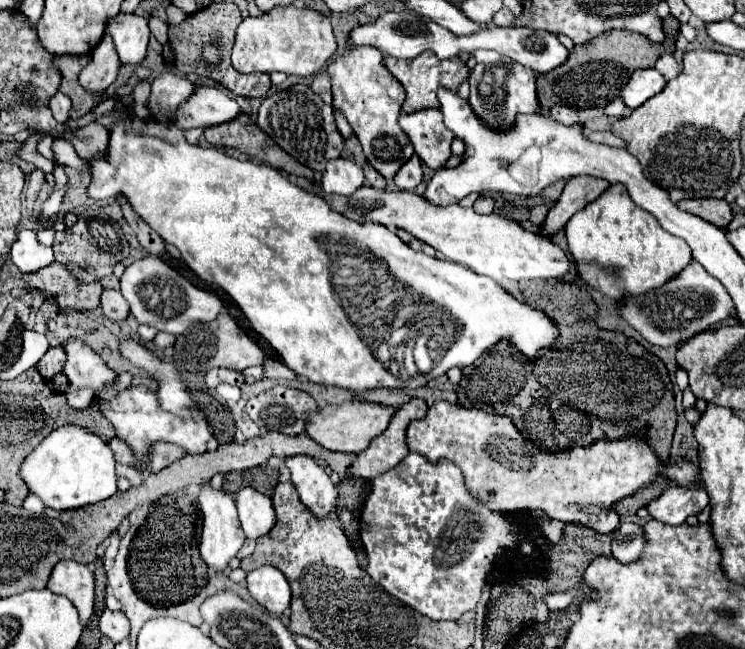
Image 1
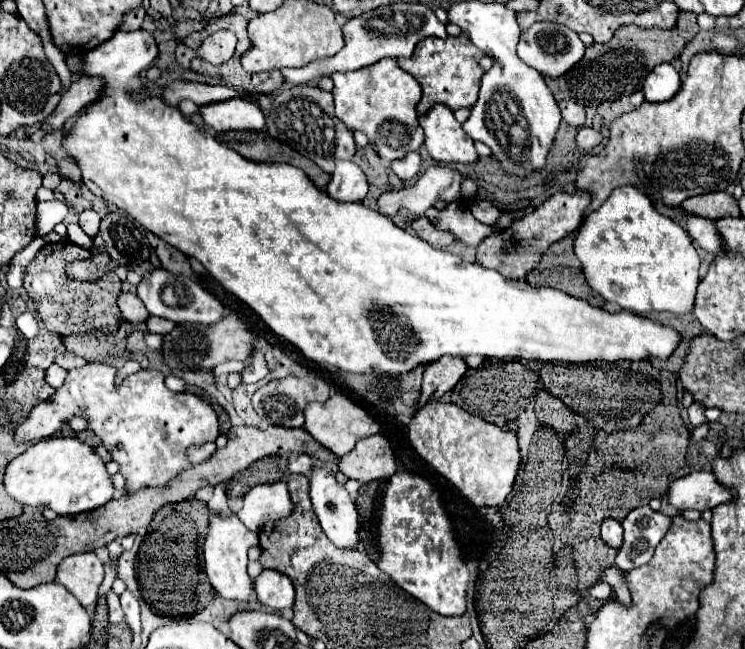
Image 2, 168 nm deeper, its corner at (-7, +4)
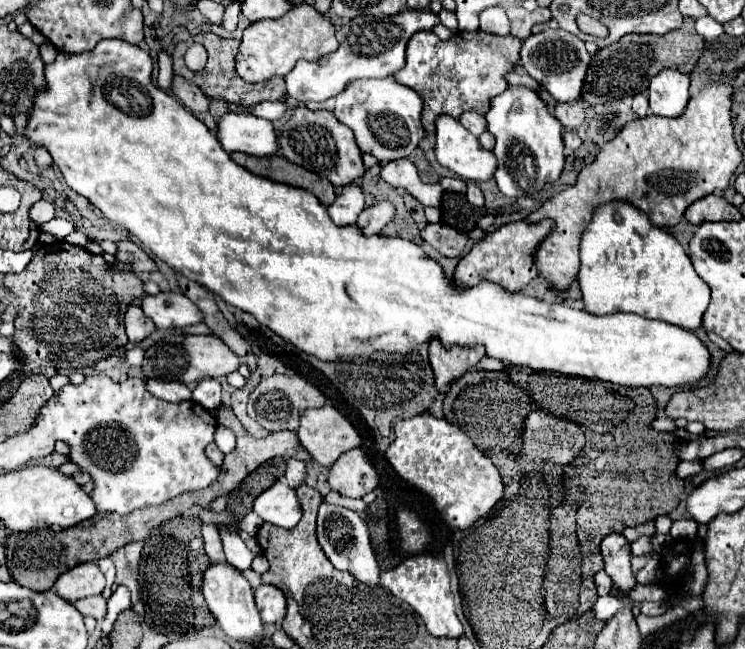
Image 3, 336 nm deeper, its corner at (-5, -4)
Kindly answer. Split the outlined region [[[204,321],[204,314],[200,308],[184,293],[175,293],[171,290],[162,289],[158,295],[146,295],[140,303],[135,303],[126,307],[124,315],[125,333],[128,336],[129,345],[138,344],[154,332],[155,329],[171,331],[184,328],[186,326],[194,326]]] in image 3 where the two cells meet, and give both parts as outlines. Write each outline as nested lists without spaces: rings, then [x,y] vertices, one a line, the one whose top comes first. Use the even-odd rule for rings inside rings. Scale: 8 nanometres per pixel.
[[[162,289],[158,295],[146,295],[140,302],[145,315],[153,321],[156,328],[171,331],[194,326],[204,321],[200,308],[184,293]]]
[[[135,303],[126,307],[124,326],[129,345],[138,344],[157,329],[153,321],[142,311],[140,303]]]

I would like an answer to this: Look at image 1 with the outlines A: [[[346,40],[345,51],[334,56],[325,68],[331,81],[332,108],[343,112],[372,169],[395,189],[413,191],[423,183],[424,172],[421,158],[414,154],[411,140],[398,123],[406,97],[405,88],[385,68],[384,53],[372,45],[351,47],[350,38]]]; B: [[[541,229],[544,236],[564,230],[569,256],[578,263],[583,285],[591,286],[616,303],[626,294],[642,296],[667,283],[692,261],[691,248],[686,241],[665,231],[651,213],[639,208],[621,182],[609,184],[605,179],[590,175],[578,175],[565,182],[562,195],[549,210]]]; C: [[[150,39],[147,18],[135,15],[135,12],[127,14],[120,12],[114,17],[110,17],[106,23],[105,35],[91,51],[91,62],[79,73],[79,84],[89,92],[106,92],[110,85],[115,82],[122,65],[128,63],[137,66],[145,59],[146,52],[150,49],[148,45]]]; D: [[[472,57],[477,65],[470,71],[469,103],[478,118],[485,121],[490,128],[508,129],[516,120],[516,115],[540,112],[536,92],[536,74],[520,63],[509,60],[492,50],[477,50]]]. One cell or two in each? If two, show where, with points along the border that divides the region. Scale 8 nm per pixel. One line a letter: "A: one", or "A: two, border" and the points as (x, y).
A: two, border (413, 153), (398, 169), (392, 178), (392, 183)
B: two, border (609, 184), (593, 200), (583, 206), (563, 226), (564, 229)
C: two, border (105, 35), (112, 40), (118, 59), (123, 64)
D: one

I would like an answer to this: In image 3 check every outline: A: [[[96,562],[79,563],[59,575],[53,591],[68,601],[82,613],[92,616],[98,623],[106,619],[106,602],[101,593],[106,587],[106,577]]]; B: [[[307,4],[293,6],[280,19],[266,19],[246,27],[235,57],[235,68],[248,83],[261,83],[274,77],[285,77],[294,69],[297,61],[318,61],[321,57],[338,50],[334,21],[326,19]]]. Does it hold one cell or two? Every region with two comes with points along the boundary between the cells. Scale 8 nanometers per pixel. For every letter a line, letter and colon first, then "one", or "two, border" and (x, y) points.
A: two, border (100, 595), (87, 596), (78, 599), (73, 604)
B: one

